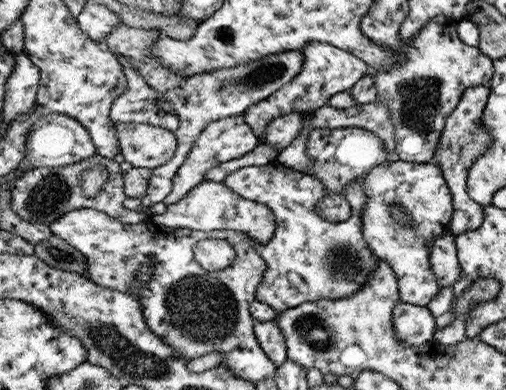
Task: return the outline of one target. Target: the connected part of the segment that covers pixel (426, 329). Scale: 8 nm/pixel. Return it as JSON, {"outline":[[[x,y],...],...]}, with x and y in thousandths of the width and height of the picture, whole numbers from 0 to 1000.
{"outline":[[[791,774],[779,795],[779,831],[785,869],[804,890],[856,890],[862,828],[844,785]]]}

